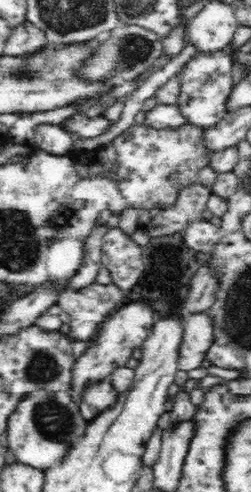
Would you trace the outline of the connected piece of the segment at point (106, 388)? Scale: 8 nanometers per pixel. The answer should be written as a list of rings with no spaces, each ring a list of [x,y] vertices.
[[[108,377],[102,380],[88,381],[88,384],[82,386],[78,393],[80,393],[78,403],[82,416],[88,422],[110,408],[117,401],[118,396]]]

